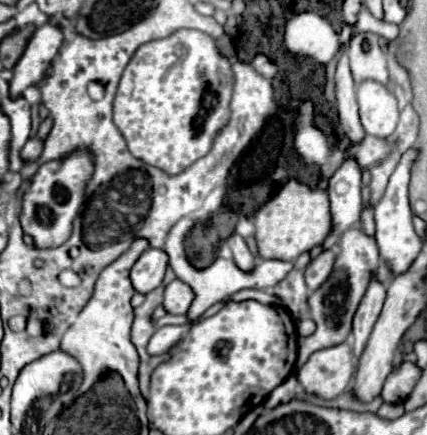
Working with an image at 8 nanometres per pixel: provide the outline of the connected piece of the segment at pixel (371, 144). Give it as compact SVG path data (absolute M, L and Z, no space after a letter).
M367 135L361 145L353 143L351 149L349 149L349 153L355 155L355 159L357 159L357 163L361 167L371 167L379 159L383 159L389 151L391 151L391 145L389 143L385 143L379 137L371 137L371 135Z

